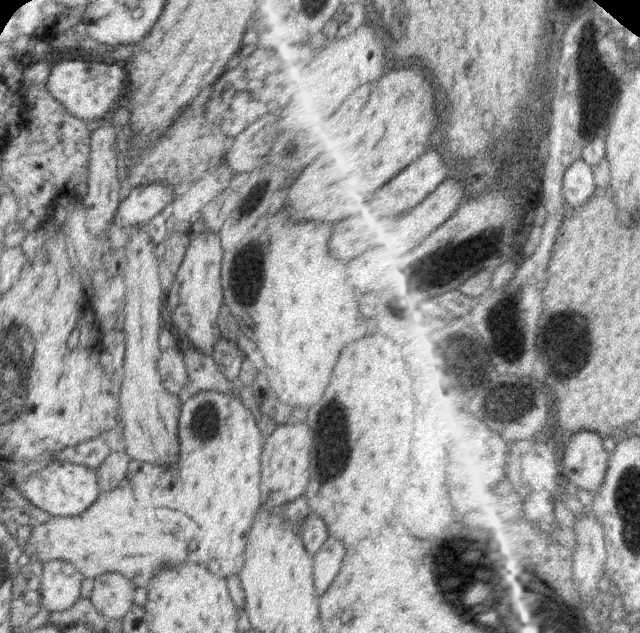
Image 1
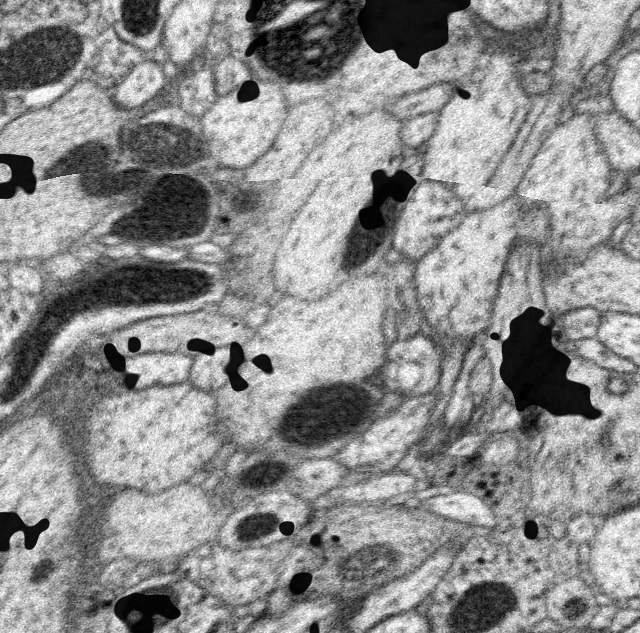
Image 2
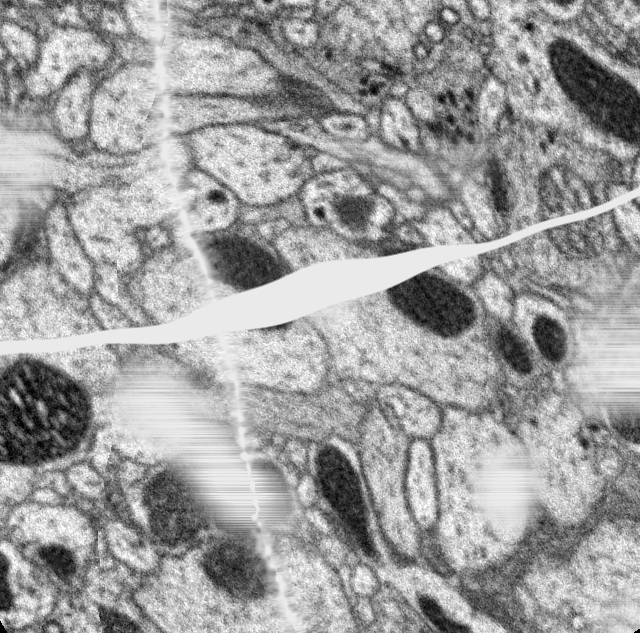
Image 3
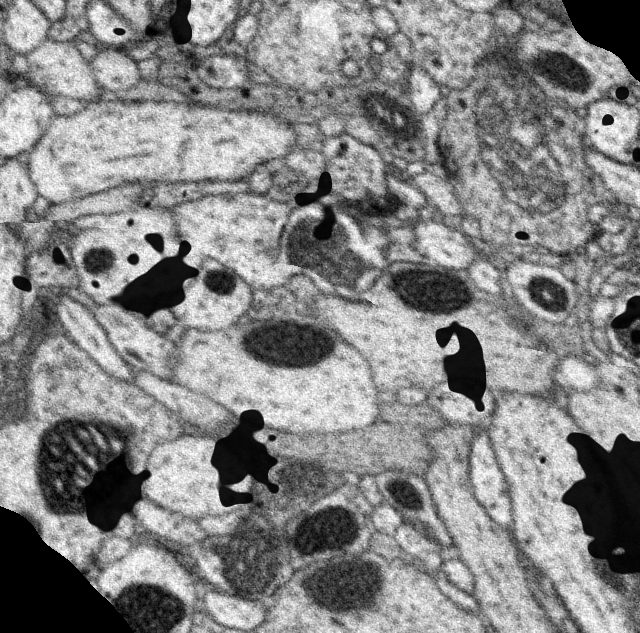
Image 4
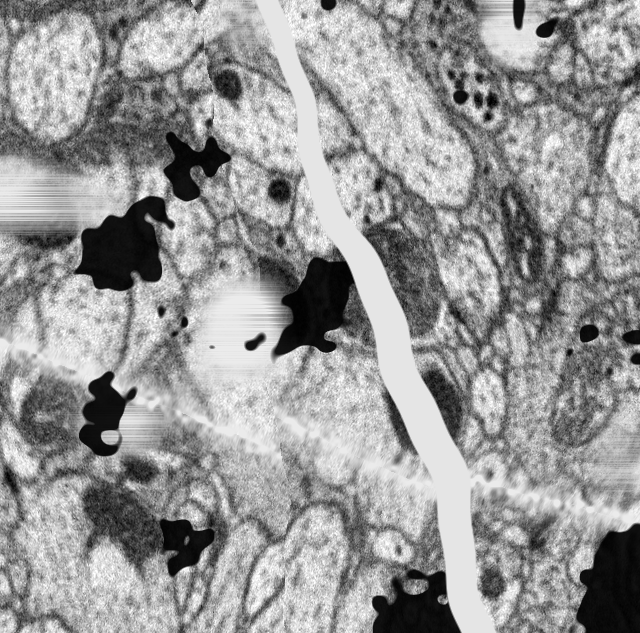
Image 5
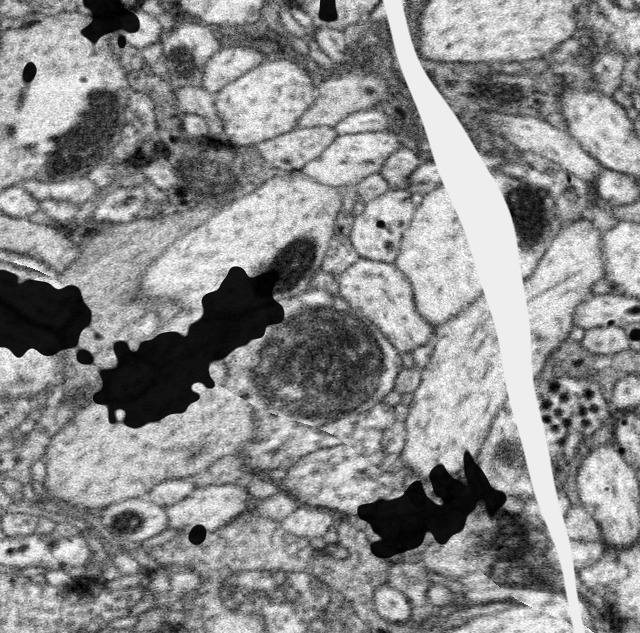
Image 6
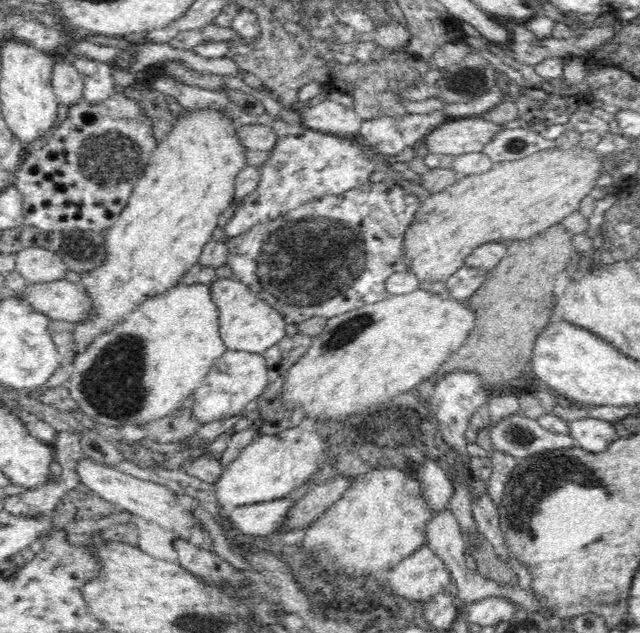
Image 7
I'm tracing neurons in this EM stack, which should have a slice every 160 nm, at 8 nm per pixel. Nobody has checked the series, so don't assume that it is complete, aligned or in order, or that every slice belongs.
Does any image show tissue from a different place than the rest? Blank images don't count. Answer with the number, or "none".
none

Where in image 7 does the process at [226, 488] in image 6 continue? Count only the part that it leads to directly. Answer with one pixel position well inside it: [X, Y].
[467, 136]

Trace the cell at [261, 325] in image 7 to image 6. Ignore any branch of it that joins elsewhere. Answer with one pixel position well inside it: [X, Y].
[382, 293]

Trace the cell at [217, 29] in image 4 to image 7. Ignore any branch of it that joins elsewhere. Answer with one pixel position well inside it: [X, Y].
[27, 98]

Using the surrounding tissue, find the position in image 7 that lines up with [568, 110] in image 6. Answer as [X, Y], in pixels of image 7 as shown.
[57, 489]

